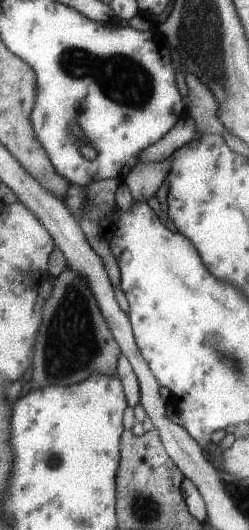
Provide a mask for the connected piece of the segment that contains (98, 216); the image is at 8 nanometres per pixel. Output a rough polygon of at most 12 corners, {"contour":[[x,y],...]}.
{"contour":[[121,179],[85,187],[78,222],[103,260],[109,281],[120,286],[120,269],[101,233],[101,219],[116,210]]}

